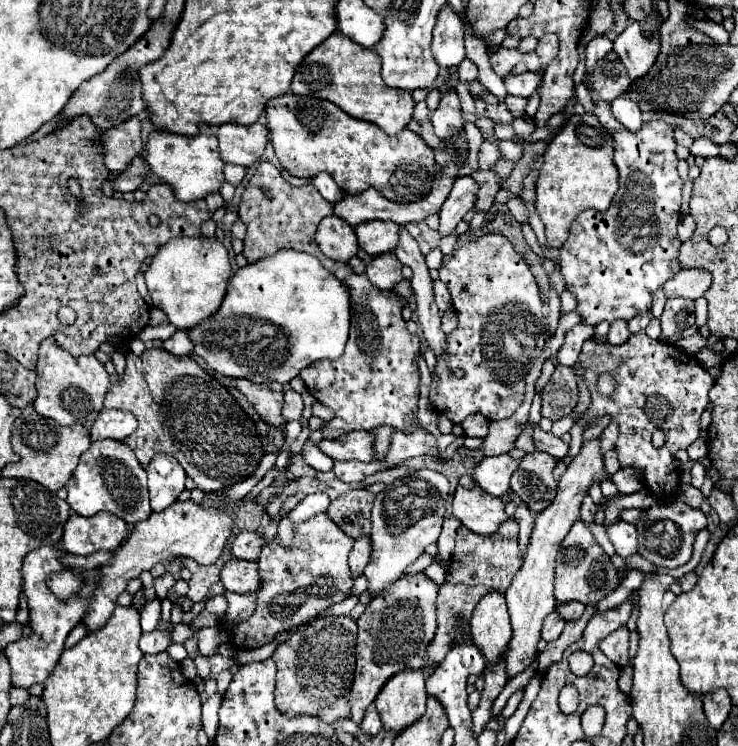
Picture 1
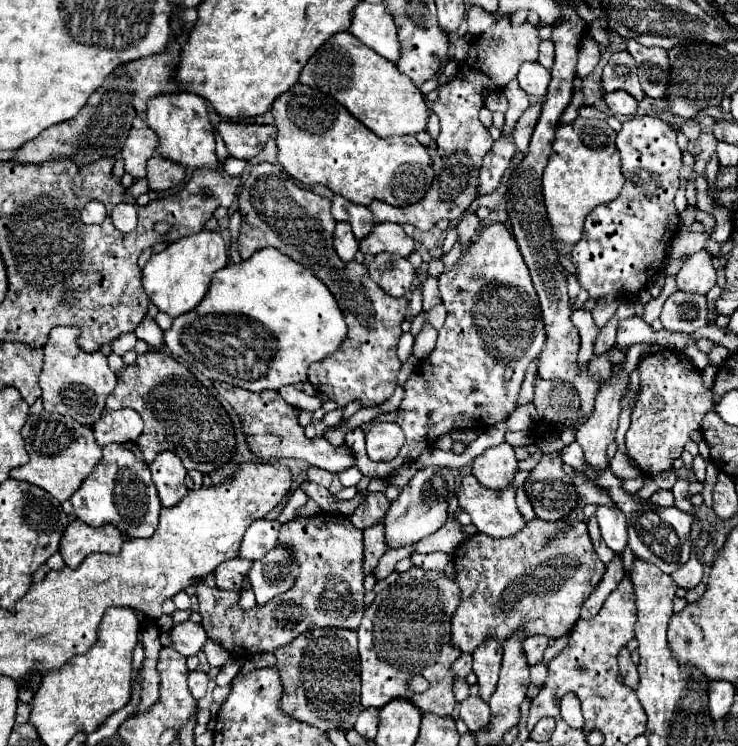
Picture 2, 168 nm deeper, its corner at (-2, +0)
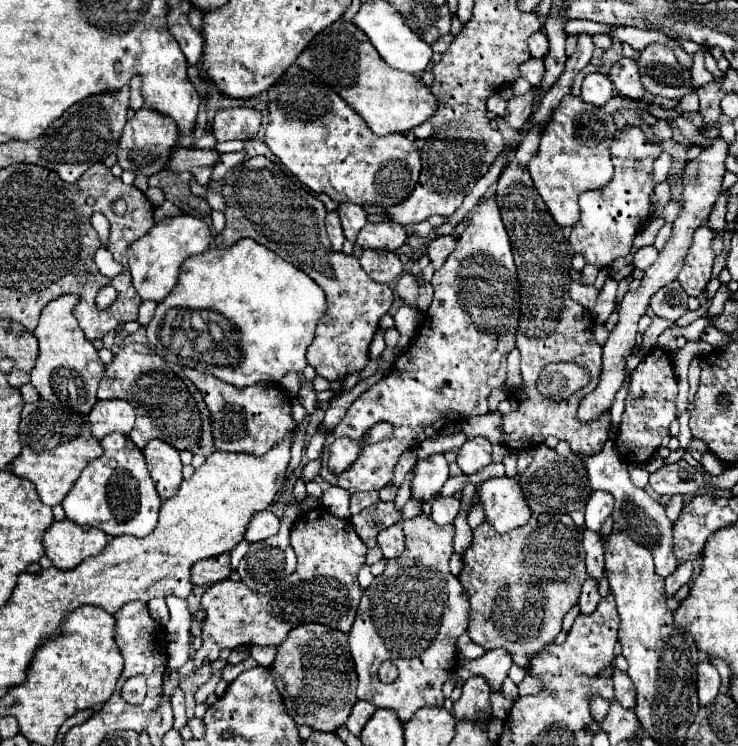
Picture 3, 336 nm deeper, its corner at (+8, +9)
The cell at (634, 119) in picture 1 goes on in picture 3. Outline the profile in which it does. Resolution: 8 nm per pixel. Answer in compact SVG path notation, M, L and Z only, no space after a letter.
M588 74L582 82L582 100L594 106L604 106L614 96L614 86L606 74Z

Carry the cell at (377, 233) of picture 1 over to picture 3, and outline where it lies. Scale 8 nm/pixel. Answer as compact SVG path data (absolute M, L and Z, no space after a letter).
M370 222L366 224L356 244L362 248L378 248L378 250L398 250L406 242L406 230L398 222Z

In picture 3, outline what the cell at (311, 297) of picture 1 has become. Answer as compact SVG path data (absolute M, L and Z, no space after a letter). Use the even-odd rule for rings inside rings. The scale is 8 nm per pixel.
M244 238L232 248L214 248L188 258L182 264L178 286L166 300L158 304L152 322L146 326L146 336L158 356L180 366L198 368L224 382L244 388L256 382L278 382L288 372L302 372L306 368L306 348L312 344L314 328L318 326L318 320L322 320L324 312L326 296L310 276L258 242ZM200 310L204 316L218 314L228 318L230 336L224 334L220 324L204 320Z

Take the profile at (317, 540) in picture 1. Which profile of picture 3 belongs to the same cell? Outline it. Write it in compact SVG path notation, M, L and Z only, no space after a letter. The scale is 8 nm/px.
M316 508L294 522L290 540L298 556L298 566L288 578L290 586L272 594L256 594L246 588L246 584L232 580L208 586L202 596L202 610L206 612L206 618L202 624L202 648L194 654L194 670L198 670L206 658L218 660L222 648L234 650L238 646L254 644L278 646L298 624L318 622L340 632L348 632L352 628L362 596L356 576L368 552L360 536L354 528L350 528L348 520L332 516L326 508Z

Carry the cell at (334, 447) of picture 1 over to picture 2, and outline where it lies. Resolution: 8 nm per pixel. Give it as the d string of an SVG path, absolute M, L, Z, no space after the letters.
M214 381L214 387L218 389L218 393L232 405L232 409L236 411L236 415L242 421L242 429L244 435L248 439L248 447L250 451L262 459L262 461L270 461L270 459L280 459L280 457L296 457L296 459L304 459L314 467L326 469L330 473L338 473L344 471L348 467L354 465L354 457L352 453L348 453L348 449L342 447L332 447L324 437L314 437L308 439L304 435L304 427L298 423L296 417L296 407L288 405L278 391L268 391L268 393L252 393L246 389L238 389L238 387L230 387L224 385L220 381Z

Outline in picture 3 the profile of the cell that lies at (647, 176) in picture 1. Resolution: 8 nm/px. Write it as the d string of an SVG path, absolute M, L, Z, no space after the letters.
M626 126L614 138L612 148L614 176L602 190L592 190L580 196L580 220L574 224L570 234L572 256L584 256L586 264L596 268L610 268L616 258L628 256L634 246L634 238L640 228L652 218L652 192L654 182L654 160L662 154L662 144L650 142L640 126Z

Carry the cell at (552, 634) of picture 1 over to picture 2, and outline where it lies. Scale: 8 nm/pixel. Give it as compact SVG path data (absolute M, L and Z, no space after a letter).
M528 637L524 643L522 643L522 649L524 649L524 655L526 655L526 663L532 667L536 663L542 663L542 655L548 647L548 639L546 637Z

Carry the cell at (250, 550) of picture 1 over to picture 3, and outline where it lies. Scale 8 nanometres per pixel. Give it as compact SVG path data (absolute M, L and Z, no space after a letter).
M262 510L250 518L250 524L246 528L244 540L246 542L258 542L274 536L278 532L278 516L274 516L270 510Z

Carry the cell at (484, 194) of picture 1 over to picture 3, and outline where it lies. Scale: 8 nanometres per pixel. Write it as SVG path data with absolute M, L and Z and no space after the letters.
M454 234L438 236L436 240L430 242L430 246L428 246L426 252L428 252L428 258L430 258L434 270L438 270L438 268L444 264L444 260L448 258L448 254L450 254L454 248L456 248L456 236L454 236Z

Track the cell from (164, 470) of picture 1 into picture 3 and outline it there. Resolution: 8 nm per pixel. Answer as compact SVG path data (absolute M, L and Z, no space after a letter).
M150 440L142 452L158 496L162 500L172 498L182 482L182 462L178 450L162 440Z

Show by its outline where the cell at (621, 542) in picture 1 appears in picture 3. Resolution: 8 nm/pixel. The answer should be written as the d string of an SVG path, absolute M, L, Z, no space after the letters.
M592 492L590 500L586 502L586 528L592 532L600 532L606 518L612 514L614 498L608 492Z

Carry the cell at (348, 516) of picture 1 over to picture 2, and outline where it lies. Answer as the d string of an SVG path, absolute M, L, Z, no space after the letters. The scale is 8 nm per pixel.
M366 493L366 501L354 509L354 513L350 515L350 521L358 529L372 527L374 523L384 519L388 505L390 505L390 501L386 499L384 493Z

